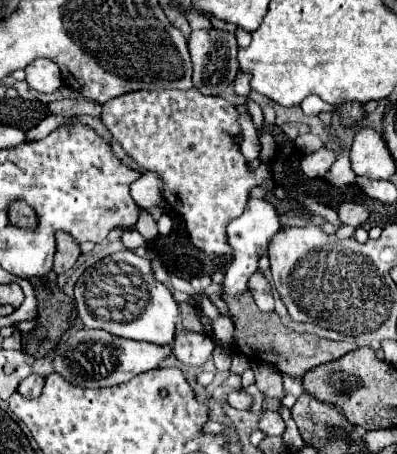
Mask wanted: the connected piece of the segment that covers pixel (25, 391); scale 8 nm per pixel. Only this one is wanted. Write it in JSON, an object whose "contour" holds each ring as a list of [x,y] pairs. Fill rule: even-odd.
{"contour":[[[30,375],[30,377],[26,377],[26,379],[18,385],[18,389],[16,389],[16,391],[18,391],[20,395],[28,397],[28,399],[34,399],[34,397],[38,397],[38,395],[40,395],[42,387],[44,387],[44,377]]]}

